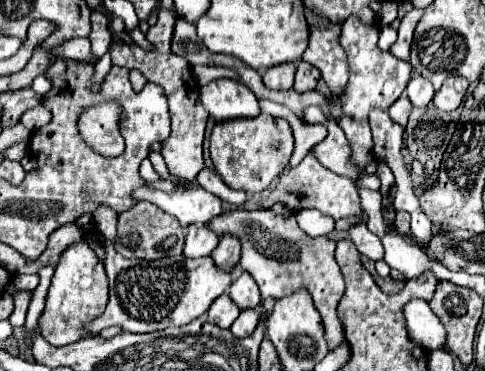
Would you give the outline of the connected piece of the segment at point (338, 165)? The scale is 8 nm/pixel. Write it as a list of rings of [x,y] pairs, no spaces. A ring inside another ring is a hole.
[[[309,106],[303,116],[307,122],[319,122],[319,124],[327,126],[327,130],[329,130],[327,138],[323,142],[319,142],[317,146],[313,146],[311,152],[315,154],[315,158],[331,172],[347,176],[347,178],[355,178],[355,174],[359,174],[361,170],[349,162],[351,150],[349,150],[343,130],[337,126],[337,122],[327,118],[319,106]]]

